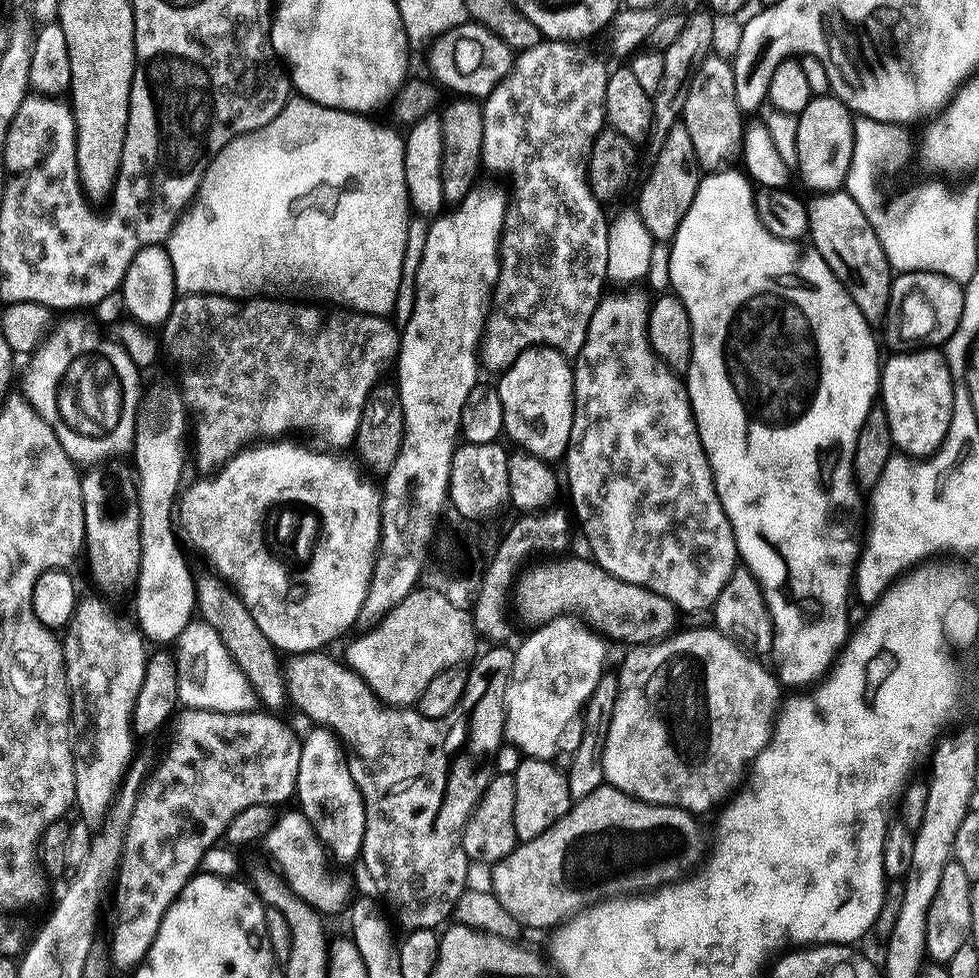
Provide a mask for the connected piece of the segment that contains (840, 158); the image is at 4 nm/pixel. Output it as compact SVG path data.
M831 94L827 96L813 96L812 100L796 117L798 122L798 162L796 168L800 172L800 180L811 191L816 194L835 192L844 188L844 180L848 177L850 162L852 161L852 151L856 145L857 129L852 128L853 113L848 111L848 107L842 101Z

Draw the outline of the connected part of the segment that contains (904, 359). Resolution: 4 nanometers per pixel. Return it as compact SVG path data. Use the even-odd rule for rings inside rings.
M936 350L924 351L928 352L904 352L889 360L887 357L880 374L878 396L888 415L893 445L909 458L927 458L940 447L952 421L952 408L956 405L956 388L952 384L954 374L948 369L947 359L941 353L939 356Z

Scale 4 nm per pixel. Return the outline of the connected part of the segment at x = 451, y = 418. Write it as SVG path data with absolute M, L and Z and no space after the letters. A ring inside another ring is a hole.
M473 190L471 194L461 204L455 205L451 209L452 212L441 214L431 221L432 224L428 228L428 233L424 236L424 249L420 252L420 265L416 268L416 301L412 304L412 313L408 316L408 321L404 324L404 332L398 336L398 355L394 361L394 373L400 379L398 383L398 391L400 393L400 402L404 405L404 424L412 424L412 428L424 428L424 432L420 432L420 436L424 436L424 440L450 440L454 444L457 443L460 436L460 419L462 418L462 406L466 402L466 394L470 394L470 390L478 382L476 376L476 368L478 369L478 356L475 350L478 341L482 336L482 329L486 324L486 308L489 292L493 287L498 271L498 243L500 241L500 233L503 231L503 225L498 223L498 214L496 210L492 210L492 197L495 191Z

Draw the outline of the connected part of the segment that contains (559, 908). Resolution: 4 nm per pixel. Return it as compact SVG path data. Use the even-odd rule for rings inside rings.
M601 786L586 798L575 801L572 809L552 828L547 828L538 838L517 843L506 858L491 865L492 884L490 891L506 906L506 910L525 929L548 928L559 925L569 915L570 897L562 882L562 857L566 846L574 843L577 833L588 832L592 829L605 829L609 825L624 828L649 828L657 824L680 824L687 828L690 813L680 809L679 812L664 812L664 804L655 804L652 808L640 808L640 800L635 796L624 800L624 792L611 786ZM552 924L552 925L551 925Z

